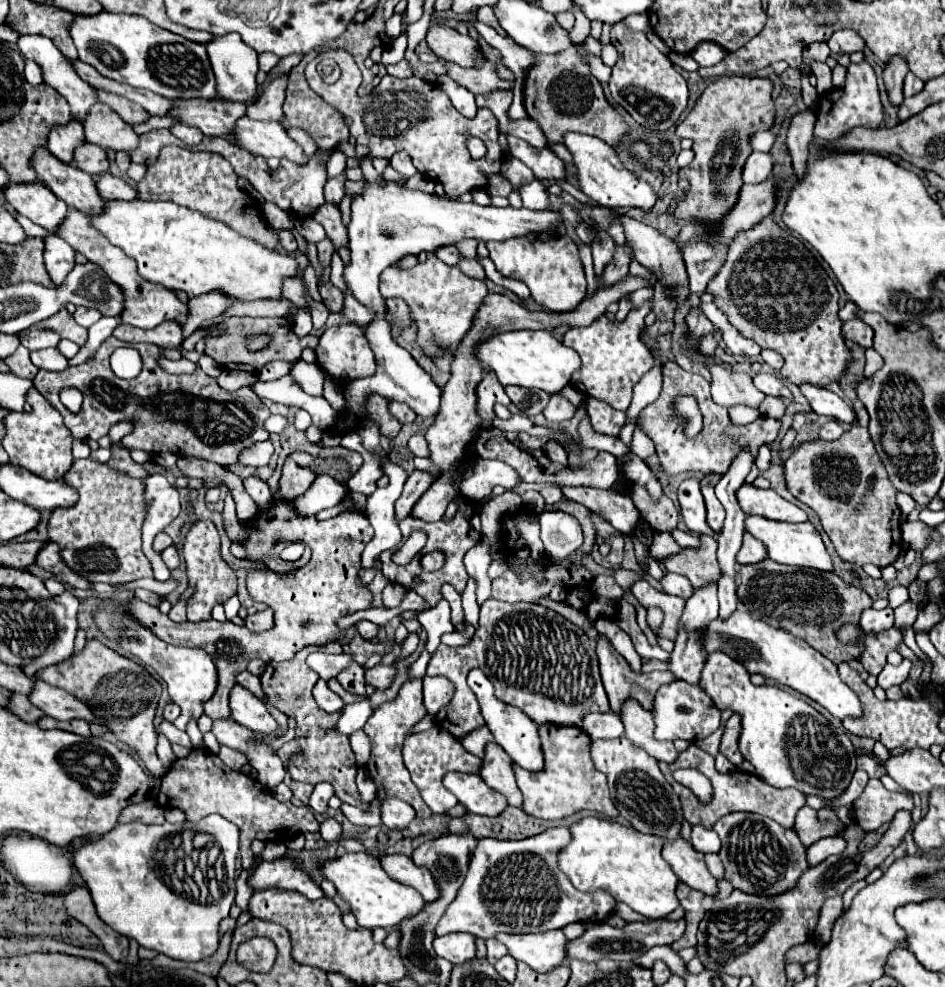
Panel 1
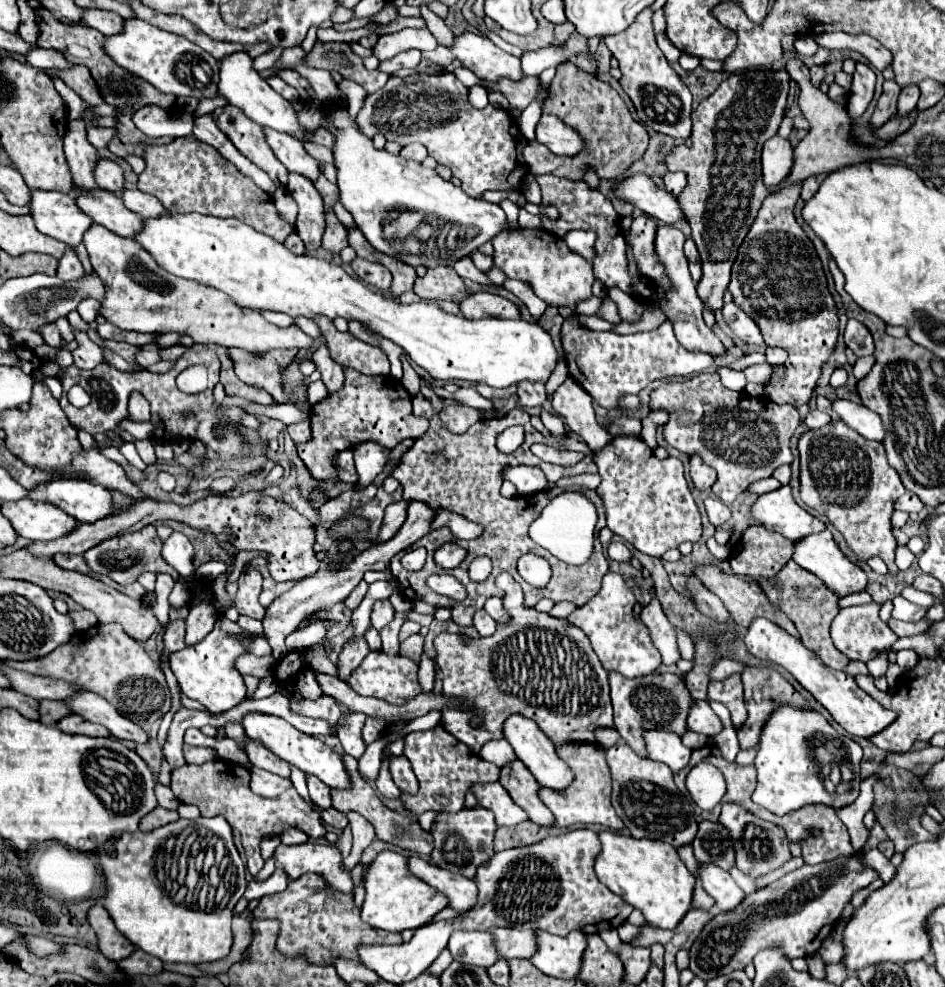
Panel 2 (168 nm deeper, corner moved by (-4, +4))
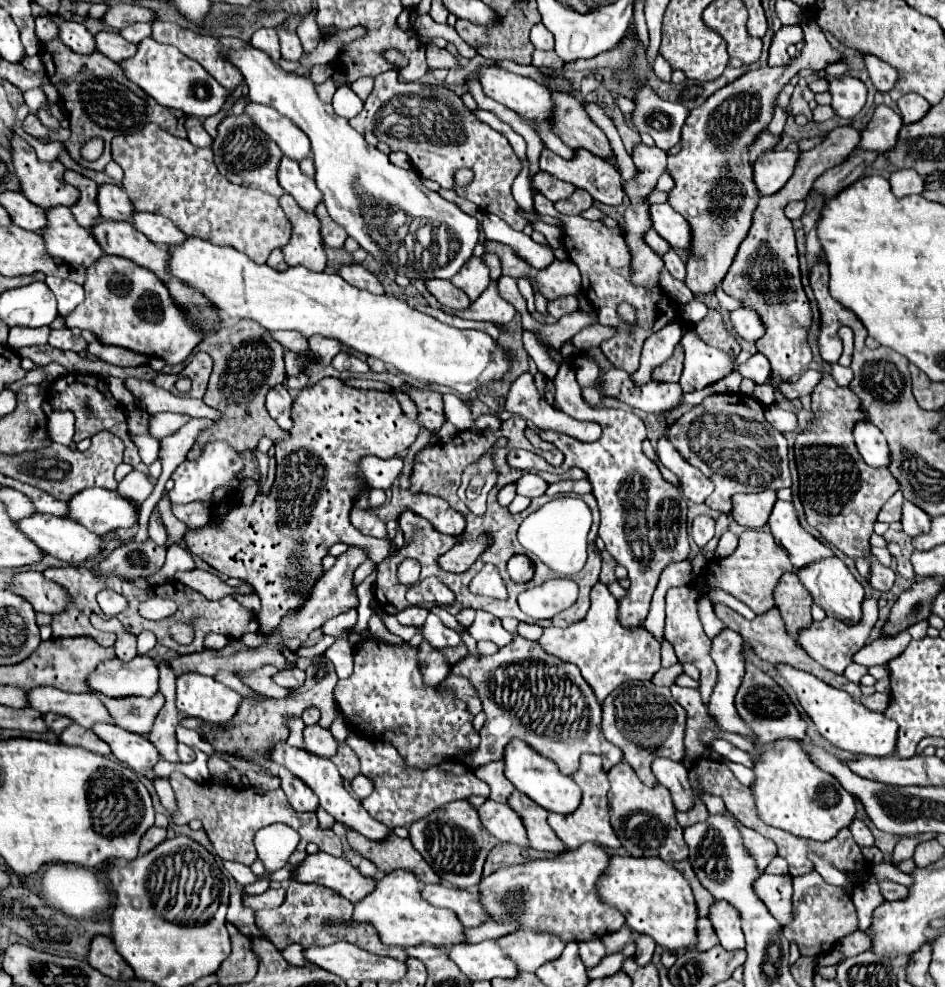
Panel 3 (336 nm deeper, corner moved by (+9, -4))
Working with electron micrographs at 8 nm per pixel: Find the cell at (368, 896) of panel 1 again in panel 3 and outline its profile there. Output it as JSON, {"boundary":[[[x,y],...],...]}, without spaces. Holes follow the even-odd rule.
{"boundary":[[[394,870],[394,874],[386,874],[376,882],[376,890],[370,892],[362,902],[354,906],[354,922],[372,924],[384,944],[396,946],[456,946],[466,942],[464,926],[452,910],[436,908],[422,898],[422,884],[418,878],[404,870]]]}

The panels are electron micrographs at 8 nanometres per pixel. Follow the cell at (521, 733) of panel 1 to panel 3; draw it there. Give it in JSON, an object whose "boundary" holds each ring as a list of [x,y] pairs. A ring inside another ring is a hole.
{"boundary":[[[518,740],[510,742],[510,746],[506,746],[504,764],[506,764],[506,778],[514,784],[514,788],[526,794],[528,798],[532,798],[544,810],[566,816],[566,814],[572,814],[580,806],[580,800],[582,800],[580,786],[574,784],[570,776],[564,776],[550,758],[526,746],[526,742],[518,742]]]}

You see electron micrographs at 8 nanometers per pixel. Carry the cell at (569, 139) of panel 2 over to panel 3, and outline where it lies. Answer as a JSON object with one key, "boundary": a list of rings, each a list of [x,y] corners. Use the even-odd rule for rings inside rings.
{"boundary":[[[544,150],[540,156],[540,168],[558,180],[588,190],[592,198],[602,204],[618,206],[624,200],[622,176],[618,168],[594,158],[588,150],[578,150],[578,158],[574,158],[574,162],[566,162],[564,158],[558,158],[558,154]]]}

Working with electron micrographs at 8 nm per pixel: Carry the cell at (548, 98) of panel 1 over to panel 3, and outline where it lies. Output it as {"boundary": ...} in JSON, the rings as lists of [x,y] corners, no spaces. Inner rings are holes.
{"boundary":[[[538,172],[536,174],[536,190],[540,194],[544,194],[550,202],[558,202],[558,200],[564,200],[568,196],[572,196],[572,192],[576,190],[574,186],[570,186],[568,182],[562,182],[546,172]]]}

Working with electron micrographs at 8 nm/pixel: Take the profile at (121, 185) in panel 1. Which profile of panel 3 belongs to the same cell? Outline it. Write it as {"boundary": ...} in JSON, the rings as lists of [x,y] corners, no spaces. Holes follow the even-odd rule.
{"boundary":[[[136,212],[134,214],[134,226],[146,234],[148,240],[154,244],[166,244],[166,246],[178,246],[186,240],[186,234],[168,218],[154,216],[150,212]]]}

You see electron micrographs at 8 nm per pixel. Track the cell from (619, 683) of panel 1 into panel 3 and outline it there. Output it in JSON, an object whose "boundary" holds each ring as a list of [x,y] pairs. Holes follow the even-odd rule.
{"boundary":[[[634,680],[630,684],[622,684],[602,706],[602,732],[606,740],[624,752],[624,762],[634,768],[646,786],[656,786],[656,778],[650,770],[654,758],[662,756],[674,762],[684,760],[684,730],[686,710],[672,698],[668,688],[660,688],[652,682]]]}

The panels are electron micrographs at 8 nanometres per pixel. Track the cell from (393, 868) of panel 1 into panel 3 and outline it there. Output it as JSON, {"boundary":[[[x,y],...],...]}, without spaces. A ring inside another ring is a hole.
{"boundary":[[[428,884],[424,886],[422,896],[434,906],[454,910],[462,920],[464,928],[476,928],[490,918],[476,890],[460,890],[444,884]]]}

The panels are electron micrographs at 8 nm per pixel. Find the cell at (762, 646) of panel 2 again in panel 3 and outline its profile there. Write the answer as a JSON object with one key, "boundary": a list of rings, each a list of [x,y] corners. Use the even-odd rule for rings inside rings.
{"boundary":[[[778,664],[778,674],[796,690],[800,698],[800,706],[806,710],[806,714],[816,724],[818,732],[830,740],[840,750],[852,752],[852,754],[866,754],[866,756],[892,756],[896,752],[896,740],[898,740],[898,724],[884,714],[866,710],[860,702],[856,702],[850,694],[828,686],[826,682],[818,680],[816,676],[794,670],[792,666]]]}

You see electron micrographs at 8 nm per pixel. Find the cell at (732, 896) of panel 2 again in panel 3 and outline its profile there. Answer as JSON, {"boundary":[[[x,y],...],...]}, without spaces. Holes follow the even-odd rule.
{"boundary":[[[714,902],[714,906],[710,908],[710,920],[724,950],[746,948],[746,940],[738,922],[738,912],[734,908],[726,906],[724,902]]]}

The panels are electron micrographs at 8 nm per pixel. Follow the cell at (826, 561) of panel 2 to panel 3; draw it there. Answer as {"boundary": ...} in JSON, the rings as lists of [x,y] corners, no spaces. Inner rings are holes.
{"boundary":[[[828,558],[826,562],[816,562],[814,566],[806,566],[806,570],[796,570],[796,574],[812,594],[814,602],[826,612],[826,616],[836,616],[846,624],[858,624],[862,620],[864,588],[840,558]]]}

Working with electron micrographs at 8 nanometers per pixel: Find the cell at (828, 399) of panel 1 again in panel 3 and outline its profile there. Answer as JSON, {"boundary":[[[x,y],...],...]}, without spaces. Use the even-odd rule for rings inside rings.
{"boundary":[[[858,422],[858,426],[854,426],[854,440],[856,448],[860,450],[868,466],[874,468],[890,466],[890,448],[886,444],[886,438],[872,422]]]}

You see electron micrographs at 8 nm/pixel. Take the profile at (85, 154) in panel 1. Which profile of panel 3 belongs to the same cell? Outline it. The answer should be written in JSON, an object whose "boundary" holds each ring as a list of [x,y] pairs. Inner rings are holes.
{"boundary":[[[104,184],[98,188],[98,206],[106,220],[118,222],[132,222],[132,216],[136,212],[128,194],[114,184]]]}

